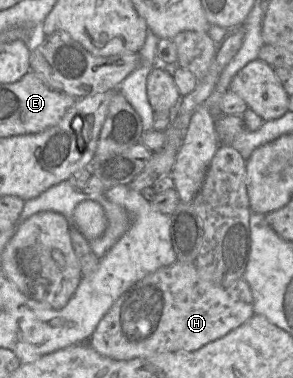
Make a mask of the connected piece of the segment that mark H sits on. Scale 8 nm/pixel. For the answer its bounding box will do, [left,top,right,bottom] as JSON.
[88,261,254,361]

